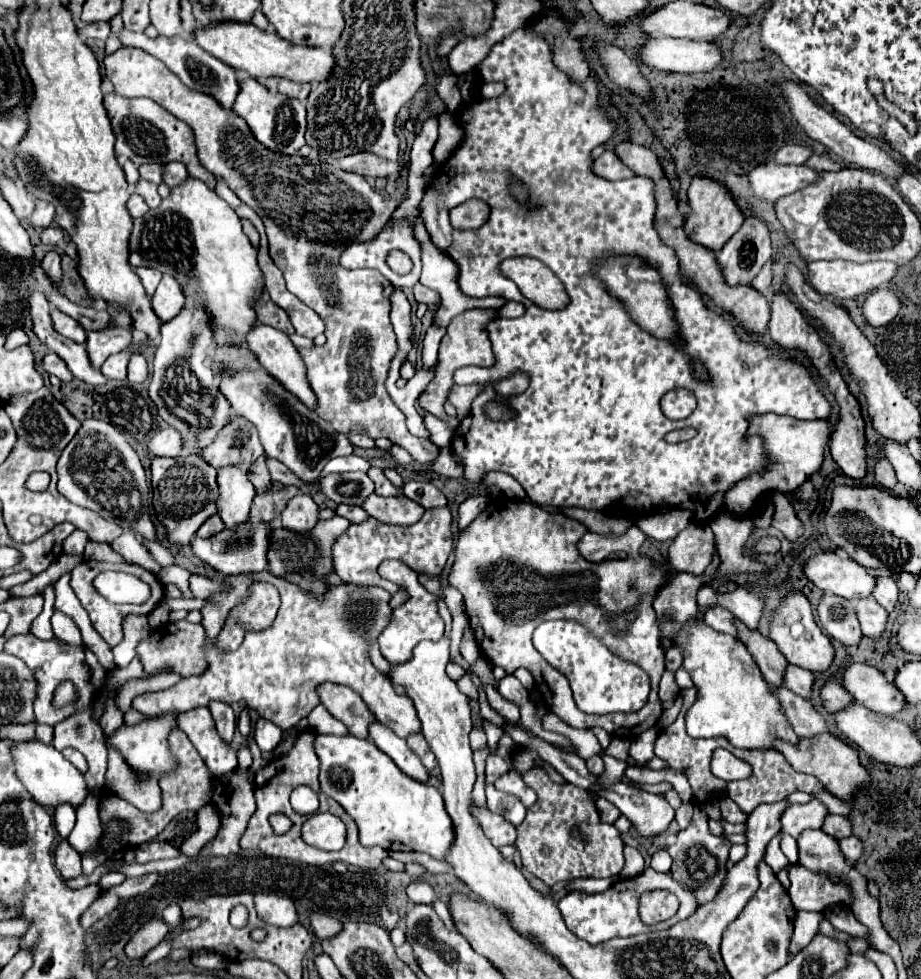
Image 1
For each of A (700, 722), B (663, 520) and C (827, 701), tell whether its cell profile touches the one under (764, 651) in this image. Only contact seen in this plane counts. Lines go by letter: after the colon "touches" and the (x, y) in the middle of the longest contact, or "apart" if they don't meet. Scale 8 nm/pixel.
A: touches (753, 659)
B: apart
C: apart

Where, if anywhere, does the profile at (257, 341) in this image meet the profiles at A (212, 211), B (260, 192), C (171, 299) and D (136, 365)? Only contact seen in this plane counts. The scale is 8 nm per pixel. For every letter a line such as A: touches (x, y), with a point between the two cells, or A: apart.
A: touches (248, 333)
B: touches (307, 379)
C: apart
D: apart

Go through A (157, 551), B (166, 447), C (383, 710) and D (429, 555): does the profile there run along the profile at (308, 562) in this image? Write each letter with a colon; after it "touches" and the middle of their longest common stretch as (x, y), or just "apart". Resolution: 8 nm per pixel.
A: apart
B: apart
C: touches (297, 585)
D: touches (333, 546)

